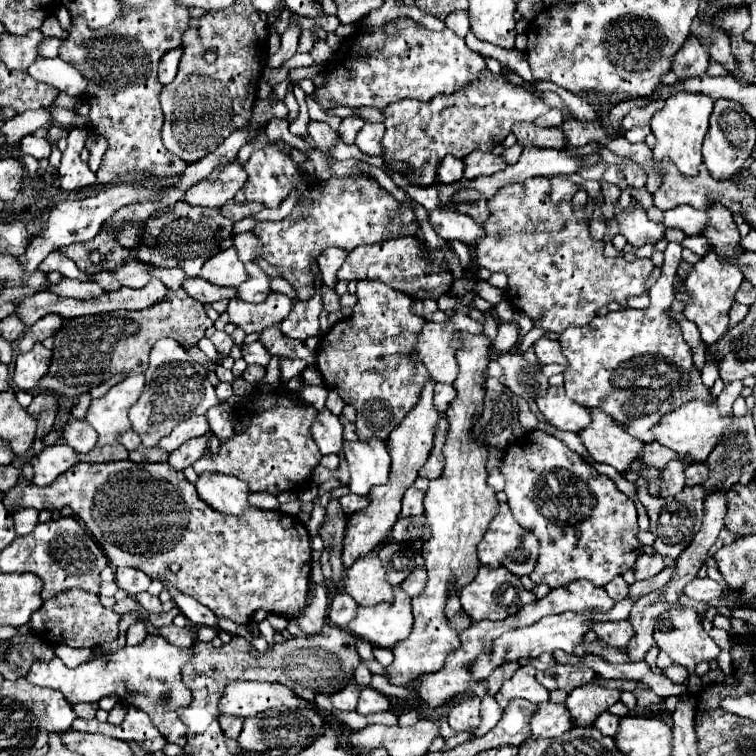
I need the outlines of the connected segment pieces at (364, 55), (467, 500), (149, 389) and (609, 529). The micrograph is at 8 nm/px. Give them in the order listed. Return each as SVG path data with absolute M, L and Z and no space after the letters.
M402 17L372 33L358 31L342 41L326 71L326 83L314 91L314 97L318 97L324 109L330 107L330 103L382 109L384 105L406 97L426 101L438 93L448 95L460 91L476 81L484 69L484 57L470 51L464 39L452 29L428 31L412 19Z
M462 335L462 341L464 345L462 349L458 349L456 355L460 373L454 381L454 389L458 395L446 411L446 419L450 423L450 431L444 445L446 465L444 465L442 479L430 481L428 493L424 497L424 515L428 519L428 527L432 533L422 547L422 557L426 561L426 571L428 571L428 583L422 595L412 599L412 611L414 611L412 633L410 637L394 645L394 663L386 667L390 675L390 683L394 685L406 685L418 675L440 671L446 663L446 657L460 647L458 631L464 631L470 625L470 617L462 611L458 595L450 589L460 591L462 587L474 581L480 569L476 545L480 543L482 535L486 533L486 527L490 525L490 519L494 517L494 511L498 509L496 493L486 483L488 449L482 447L482 443L474 443L474 439L470 439L470 423L482 411L484 371L488 367L490 341L486 335Z
M160 339L152 351L150 351L150 365L146 369L146 387L144 387L144 393L140 395L138 403L130 409L130 421L132 421L132 427L134 431L142 437L142 443L146 447L156 447L156 443L164 437L164 435L170 435L170 431L194 417L194 415L206 415L206 411L210 407L214 407L218 403L216 399L216 393L214 393L214 387L210 385L208 377L206 377L206 371L202 365L198 365L188 353L184 347L178 347L178 343L174 343L174 339Z
M530 431L520 437L518 443L506 449L500 473L506 477L506 495L508 505L512 509L514 519L530 533L534 533L540 541L540 553L530 579L540 585L546 583L550 589L562 587L576 579L588 579L598 583L600 587L606 585L616 575L632 569L638 555L642 555L644 545L638 541L638 519L636 519L636 505L630 497L626 497L616 483L600 475L590 463L586 463L578 453L566 447L554 435L544 431Z

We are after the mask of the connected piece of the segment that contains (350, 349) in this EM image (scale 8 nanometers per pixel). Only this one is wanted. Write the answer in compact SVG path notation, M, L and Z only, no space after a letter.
M358 281L356 291L358 303L352 309L348 319L338 321L320 341L316 349L316 367L324 377L324 385L336 391L344 403L356 409L356 433L360 441L370 439L386 439L394 427L406 417L406 411L418 401L418 391L426 381L426 367L412 359L412 347L418 343L418 335L422 325L426 323L422 317L412 313L412 299L402 291L394 291L378 281Z

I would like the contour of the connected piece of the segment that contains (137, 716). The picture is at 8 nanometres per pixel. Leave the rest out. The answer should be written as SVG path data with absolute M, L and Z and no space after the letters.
M128 707L128 715L126 715L124 723L118 725L118 727L110 725L108 721L100 723L98 719L92 719L92 721L76 719L72 723L72 729L74 731L84 731L84 733L100 733L100 735L108 735L108 737L134 741L146 753L162 751L164 745L166 745L166 739L162 739L162 735L158 735L158 729L150 723L150 717L136 707Z

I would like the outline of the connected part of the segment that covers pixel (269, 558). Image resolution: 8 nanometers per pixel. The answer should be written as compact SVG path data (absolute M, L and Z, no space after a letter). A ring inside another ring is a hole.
M130 459L110 463L76 463L50 487L16 483L4 493L2 503L10 515L22 507L34 507L38 511L62 511L64 507L70 507L74 515L80 517L92 531L114 567L134 567L150 577L160 575L160 579L168 579L218 617L232 619L234 623L248 623L252 613L258 609L292 617L306 607L312 549L308 543L310 535L302 521L280 511L262 511L256 507L248 507L246 515L240 515L238 519L218 515L216 511L210 511L202 499L198 499L198 493L186 475L170 469L168 463L134 463ZM172 563L180 565L178 573L168 571Z

